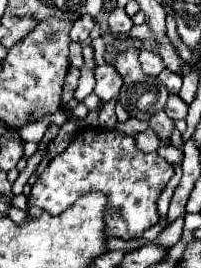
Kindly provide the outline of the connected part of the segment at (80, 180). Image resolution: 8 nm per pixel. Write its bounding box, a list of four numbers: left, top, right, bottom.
[27,127,173,239]

